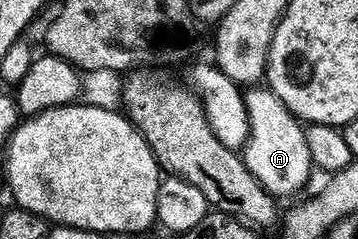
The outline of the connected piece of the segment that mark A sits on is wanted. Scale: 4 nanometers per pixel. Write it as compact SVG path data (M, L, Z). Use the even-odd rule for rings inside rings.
M269 89L248 90L245 98L251 118L251 139L245 148L245 162L253 177L272 197L295 195L302 187L304 190L311 182L313 170L304 124Z

